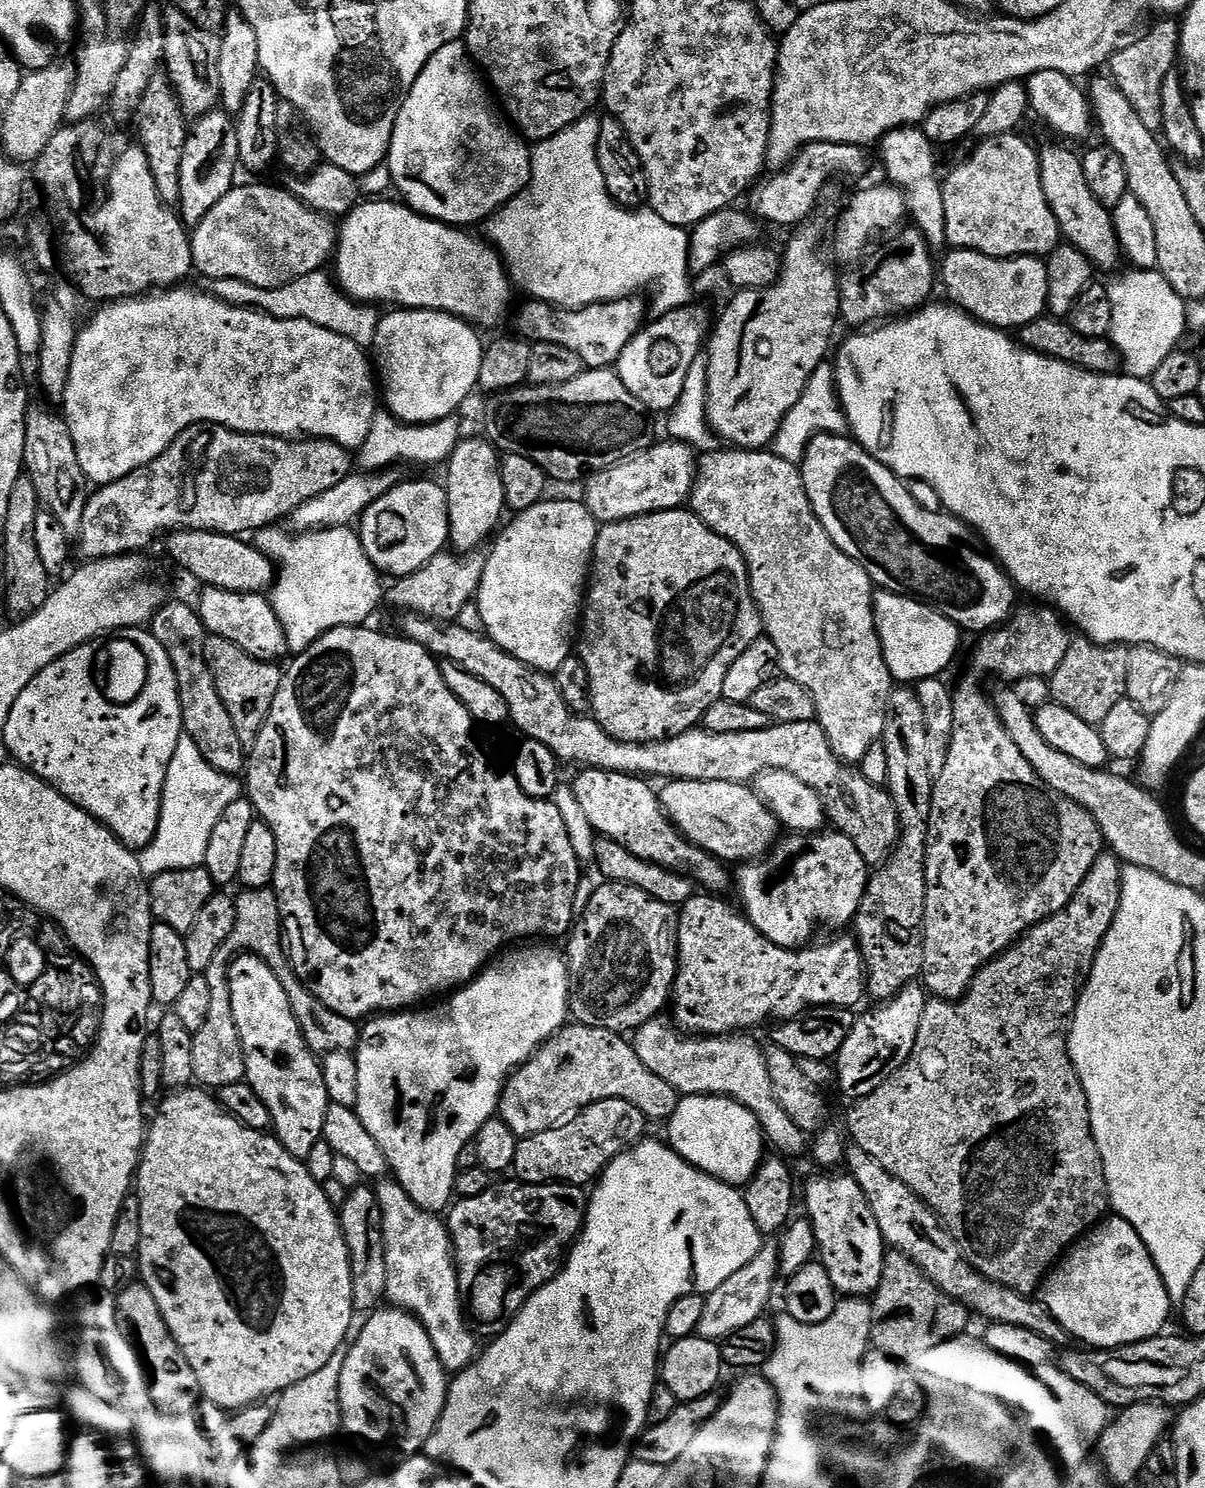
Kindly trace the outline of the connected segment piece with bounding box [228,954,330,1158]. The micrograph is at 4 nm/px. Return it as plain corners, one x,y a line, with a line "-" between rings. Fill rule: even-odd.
240,954
228,965
228,989
232,1017
236,1023
236,1035
244,1047
244,1074
246,1082
266,1102
272,1115
272,1128
280,1145
297,1158
307,1158
314,1150
315,1142
322,1139
324,1123
328,1117
328,1091
324,1081
324,1069
317,1053
312,1051
308,1039
300,1028
300,1018
294,1002
288,997
273,965
255,954

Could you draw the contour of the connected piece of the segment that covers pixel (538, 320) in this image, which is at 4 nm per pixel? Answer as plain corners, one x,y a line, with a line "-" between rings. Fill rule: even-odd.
639,295
623,296
620,300
607,300
605,304
591,304
585,308
562,308
556,314
561,317
548,316
550,305
544,300
532,300
517,314
515,331
529,342
538,340
554,342
558,346
566,346
568,350
574,350
574,354
582,358
585,369
612,368
613,357
626,350
626,346
640,333
640,329
646,323
644,317
646,304
640,299
-
587,336
596,340
596,348
588,345

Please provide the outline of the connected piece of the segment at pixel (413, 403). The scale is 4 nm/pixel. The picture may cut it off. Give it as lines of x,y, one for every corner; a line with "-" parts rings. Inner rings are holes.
430,308
392,311
396,312
379,317
374,343
374,364
378,369
383,403
384,400
388,403
385,404
387,411
403,424
433,424
448,416
456,416
459,408
467,402
468,395
477,391
480,382
486,347
485,341
480,341
481,333
467,320
460,320
449,312
433,312

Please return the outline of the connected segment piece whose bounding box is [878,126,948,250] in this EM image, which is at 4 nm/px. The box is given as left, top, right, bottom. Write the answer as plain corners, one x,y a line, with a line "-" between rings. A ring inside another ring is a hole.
919,127
899,128
879,141
880,160
888,171
887,179
904,193
910,220
926,238
929,249
945,247
946,238
946,206
944,205
944,189
941,179
936,178
937,149
926,138

